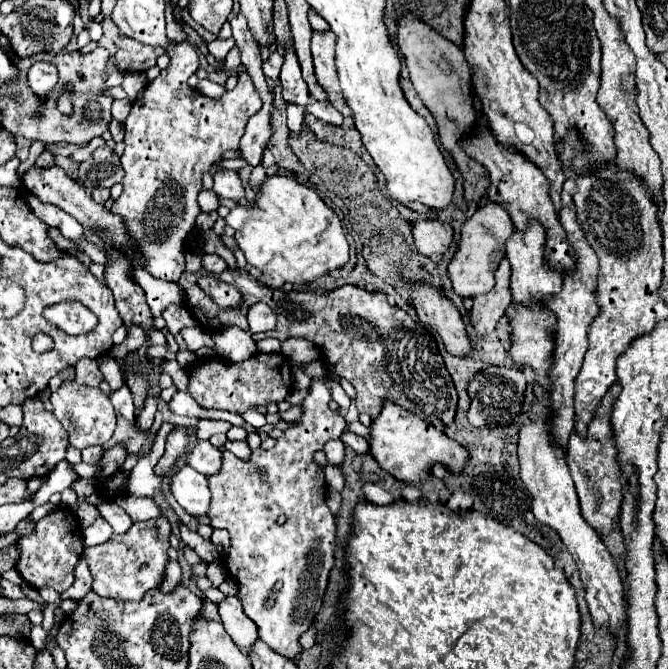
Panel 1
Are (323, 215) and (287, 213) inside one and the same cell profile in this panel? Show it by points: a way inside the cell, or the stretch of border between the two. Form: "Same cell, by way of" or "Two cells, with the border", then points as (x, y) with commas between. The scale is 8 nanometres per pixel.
Same cell, by way of (305, 216)

